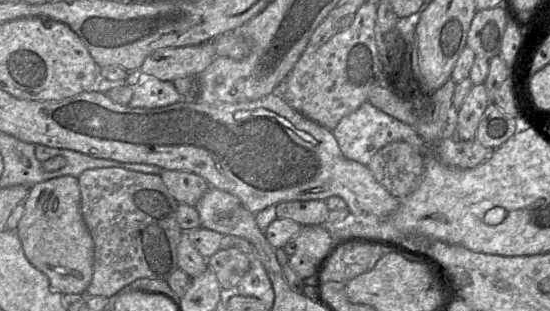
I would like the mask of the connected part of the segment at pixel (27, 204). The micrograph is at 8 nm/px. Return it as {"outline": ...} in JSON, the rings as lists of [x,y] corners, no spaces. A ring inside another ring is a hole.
{"outline":[[[62,176],[37,183],[30,188],[23,204],[25,212],[16,233],[28,261],[48,277],[55,291],[62,295],[84,294],[93,276],[94,242],[82,216],[78,179],[73,176]]]}

